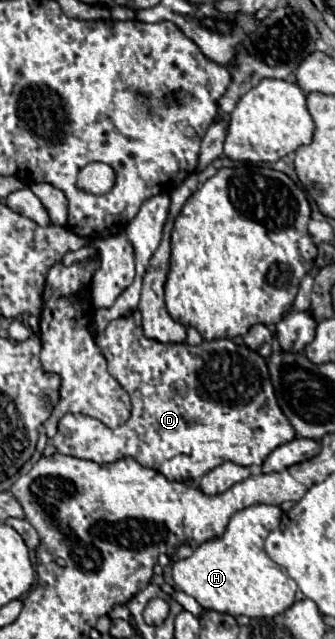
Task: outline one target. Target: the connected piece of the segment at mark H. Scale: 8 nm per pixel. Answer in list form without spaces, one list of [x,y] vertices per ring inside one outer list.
[[[256,504],[256,506],[248,506],[240,512],[236,512],[230,518],[222,536],[202,542],[190,558],[176,560],[172,564],[174,584],[180,590],[184,590],[188,596],[196,598],[196,602],[202,608],[228,612],[232,616],[244,614],[250,618],[268,618],[268,616],[276,616],[276,614],[284,612],[286,608],[290,608],[294,604],[296,582],[286,574],[286,570],[282,566],[278,566],[274,560],[270,560],[264,552],[264,540],[272,530],[276,530],[280,526],[280,518],[282,518],[280,506],[270,506],[270,504]]]

